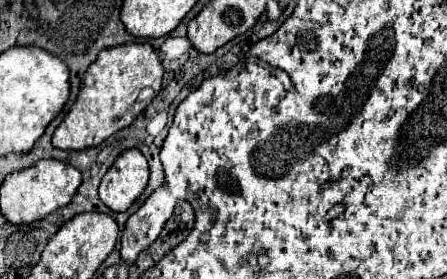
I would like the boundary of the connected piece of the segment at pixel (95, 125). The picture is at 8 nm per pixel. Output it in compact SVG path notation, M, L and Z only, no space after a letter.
M127 43L103 49L95 63L87 69L81 93L71 111L63 117L53 133L53 147L57 149L87 149L97 147L115 131L133 123L133 119L151 103L153 95L161 91L163 65L157 51L149 43Z

